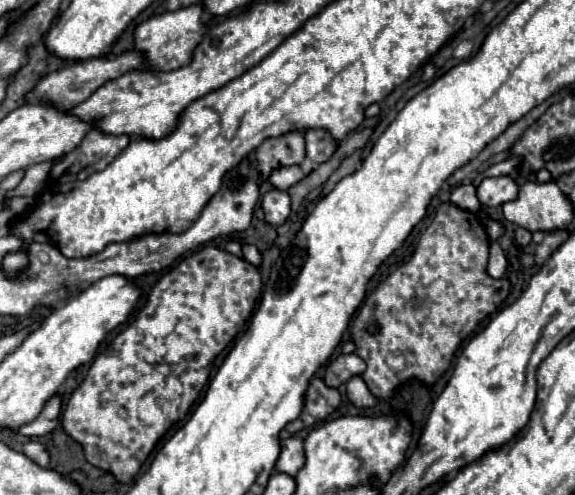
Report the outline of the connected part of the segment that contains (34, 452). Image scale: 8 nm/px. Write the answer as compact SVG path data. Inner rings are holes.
M35 440L27 442L27 444L23 446L23 454L27 454L31 460L35 460L35 462L37 462L39 466L43 466L43 468L49 466L49 452L45 450L45 446L43 446L41 442L35 442Z

